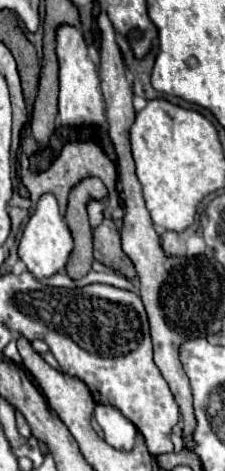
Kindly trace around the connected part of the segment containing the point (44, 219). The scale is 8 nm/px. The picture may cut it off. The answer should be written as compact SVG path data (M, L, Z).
M45 194L41 196L35 214L31 216L29 224L23 230L21 242L19 242L19 258L23 260L23 264L27 266L27 270L37 278L49 278L53 274L57 274L61 268L65 268L69 256L73 250L73 238L71 232L65 224L65 218L61 216L59 208L57 208L57 200L53 194Z

